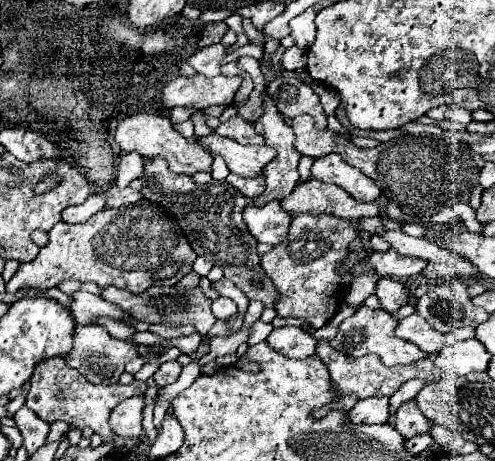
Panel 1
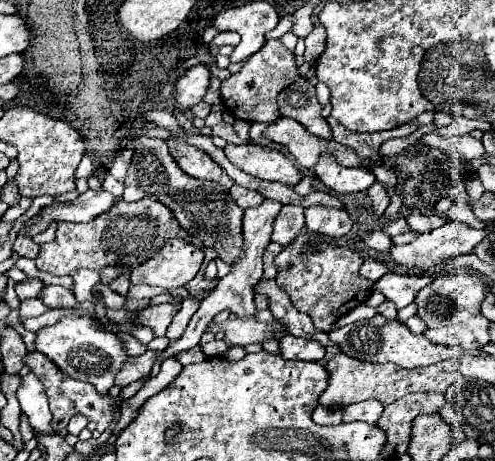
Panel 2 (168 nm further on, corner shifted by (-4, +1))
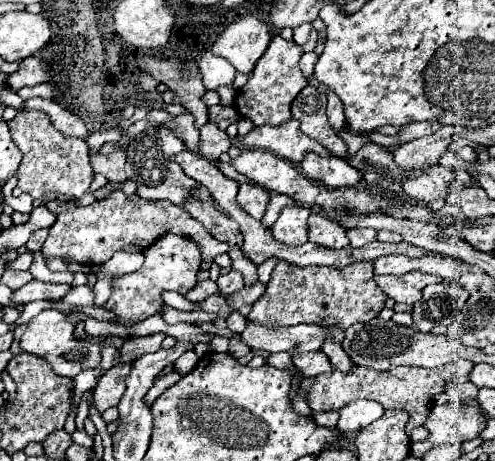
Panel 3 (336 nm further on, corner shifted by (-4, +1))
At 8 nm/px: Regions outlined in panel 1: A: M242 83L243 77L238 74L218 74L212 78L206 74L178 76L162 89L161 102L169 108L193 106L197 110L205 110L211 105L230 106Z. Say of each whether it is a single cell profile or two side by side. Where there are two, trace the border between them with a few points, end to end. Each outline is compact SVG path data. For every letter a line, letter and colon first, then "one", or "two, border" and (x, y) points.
A: one

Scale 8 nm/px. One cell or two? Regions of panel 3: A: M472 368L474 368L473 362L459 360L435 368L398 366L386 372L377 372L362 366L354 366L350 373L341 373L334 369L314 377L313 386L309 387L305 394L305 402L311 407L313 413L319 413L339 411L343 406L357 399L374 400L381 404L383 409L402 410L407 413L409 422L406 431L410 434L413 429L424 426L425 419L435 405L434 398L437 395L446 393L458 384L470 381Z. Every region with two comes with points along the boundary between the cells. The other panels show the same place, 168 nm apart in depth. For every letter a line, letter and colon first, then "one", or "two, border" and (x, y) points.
A: one

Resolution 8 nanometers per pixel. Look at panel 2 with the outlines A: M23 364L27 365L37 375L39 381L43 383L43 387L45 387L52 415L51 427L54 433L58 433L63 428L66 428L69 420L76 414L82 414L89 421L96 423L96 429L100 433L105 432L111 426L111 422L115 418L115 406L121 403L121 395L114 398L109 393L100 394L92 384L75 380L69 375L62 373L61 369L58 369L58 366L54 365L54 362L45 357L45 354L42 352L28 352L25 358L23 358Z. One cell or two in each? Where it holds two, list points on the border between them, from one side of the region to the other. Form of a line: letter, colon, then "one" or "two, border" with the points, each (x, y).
A: one

